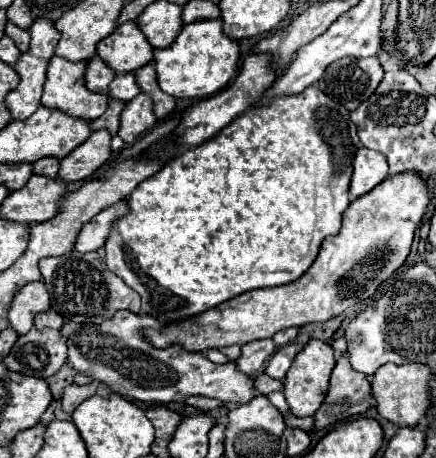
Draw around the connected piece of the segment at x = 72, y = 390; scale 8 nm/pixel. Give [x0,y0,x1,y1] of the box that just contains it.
[62,381,98,413]

